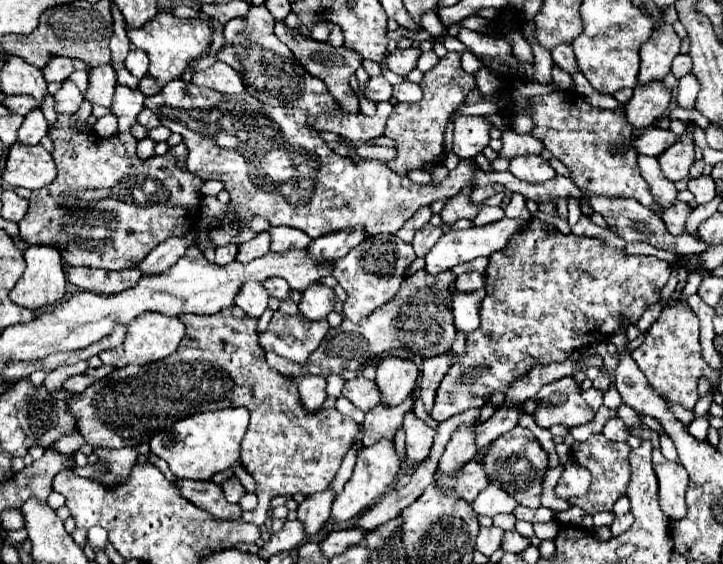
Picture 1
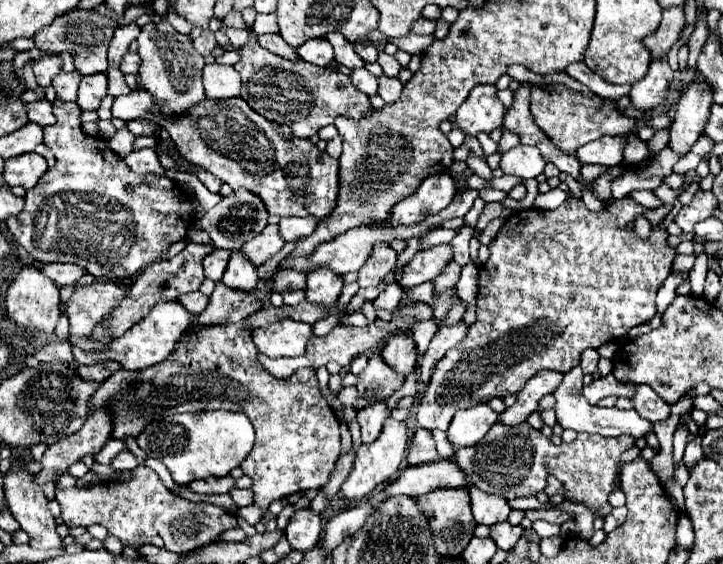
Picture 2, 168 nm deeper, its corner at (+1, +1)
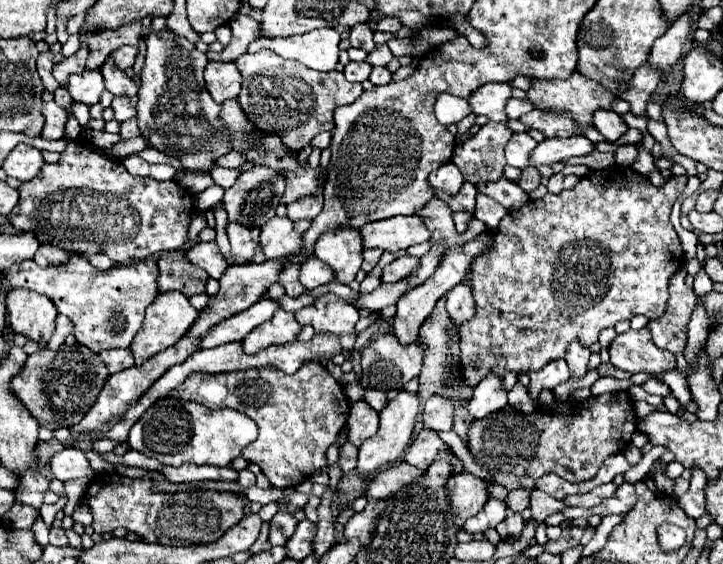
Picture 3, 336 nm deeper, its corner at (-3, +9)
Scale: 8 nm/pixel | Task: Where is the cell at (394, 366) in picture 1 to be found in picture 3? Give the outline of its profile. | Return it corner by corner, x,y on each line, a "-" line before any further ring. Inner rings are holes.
485,230
485,232
479,234
477,238
469,240
467,244
463,244
461,248
453,248
453,252
447,252
447,254
441,258
441,262
439,262
439,266
437,266
437,272
433,272
433,276
429,276
429,280
425,280
425,284
417,286
417,288
413,288
413,290
409,290
409,292
405,292
405,294
399,298
399,302
397,302
397,314
395,314
395,318
393,318
393,320
395,320
395,322
393,322
393,334
399,338
399,342
411,344
411,342
417,340
417,336
419,336
419,326
421,326
423,320
433,312
437,300
439,300
441,296
445,296
455,284
463,282
463,278
465,278
465,274
467,274
467,270
469,270
473,258
475,258
477,254
485,252
485,248
487,248
489,244
491,244
491,230

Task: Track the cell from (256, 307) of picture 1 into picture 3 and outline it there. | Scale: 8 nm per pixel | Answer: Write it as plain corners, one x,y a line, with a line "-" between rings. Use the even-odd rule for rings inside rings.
227,222
227,236
231,242
235,264
251,262
253,252
259,244
259,234
261,234
261,228
245,228
241,224

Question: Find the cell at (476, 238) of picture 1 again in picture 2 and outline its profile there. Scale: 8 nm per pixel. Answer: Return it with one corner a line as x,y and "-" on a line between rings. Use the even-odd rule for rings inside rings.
437,244
429,250
421,250
415,254
415,258
405,266
405,274
399,278
401,286
419,286
423,282
433,280
433,276
439,276
453,260
453,246
451,244

